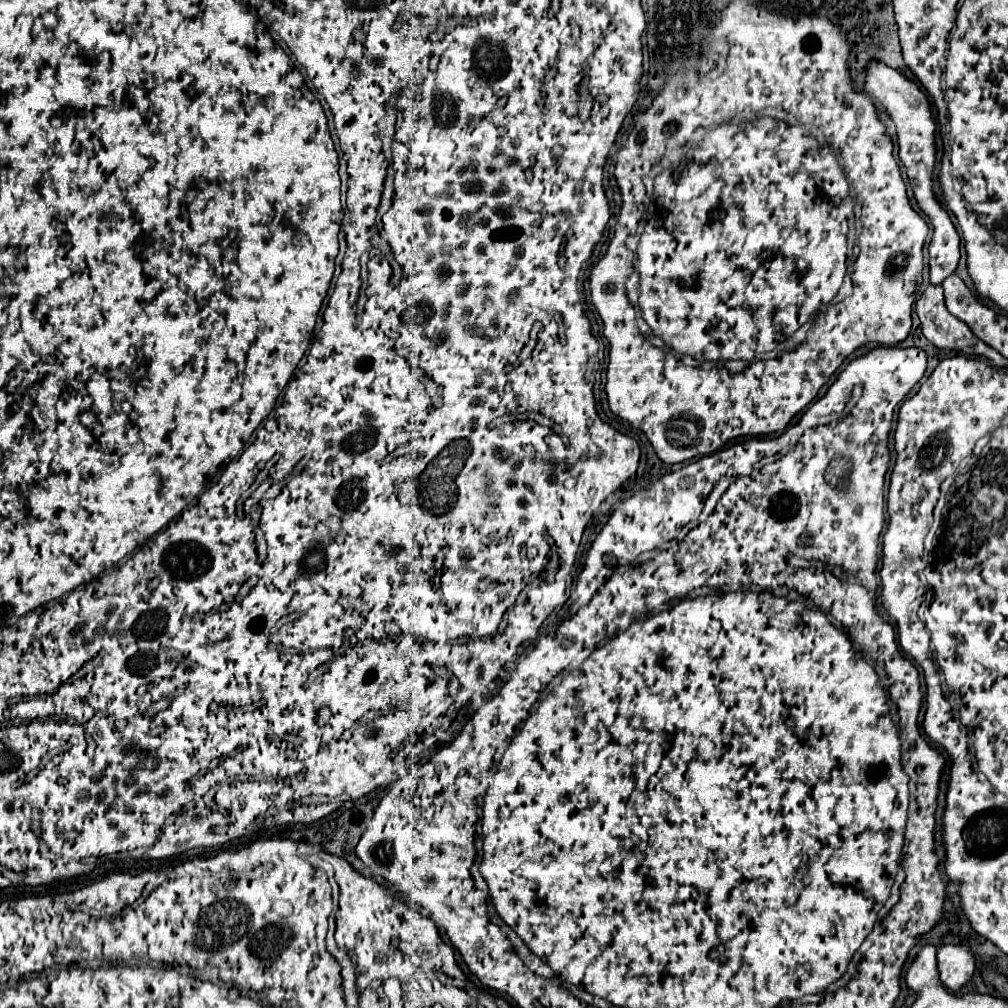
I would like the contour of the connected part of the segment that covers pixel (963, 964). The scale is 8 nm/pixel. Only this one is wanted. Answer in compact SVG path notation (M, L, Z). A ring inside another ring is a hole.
M960 946L938 948L938 970L940 980L948 990L958 990L974 974L974 956Z

